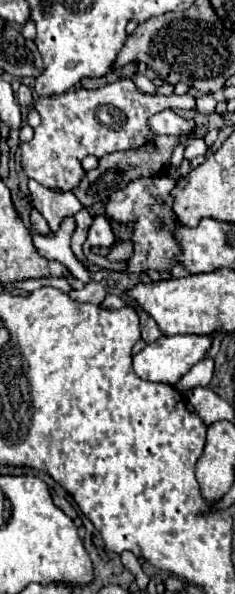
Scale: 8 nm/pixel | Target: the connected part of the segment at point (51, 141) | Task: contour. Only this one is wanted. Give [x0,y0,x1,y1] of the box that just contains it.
[20,80,194,191]

